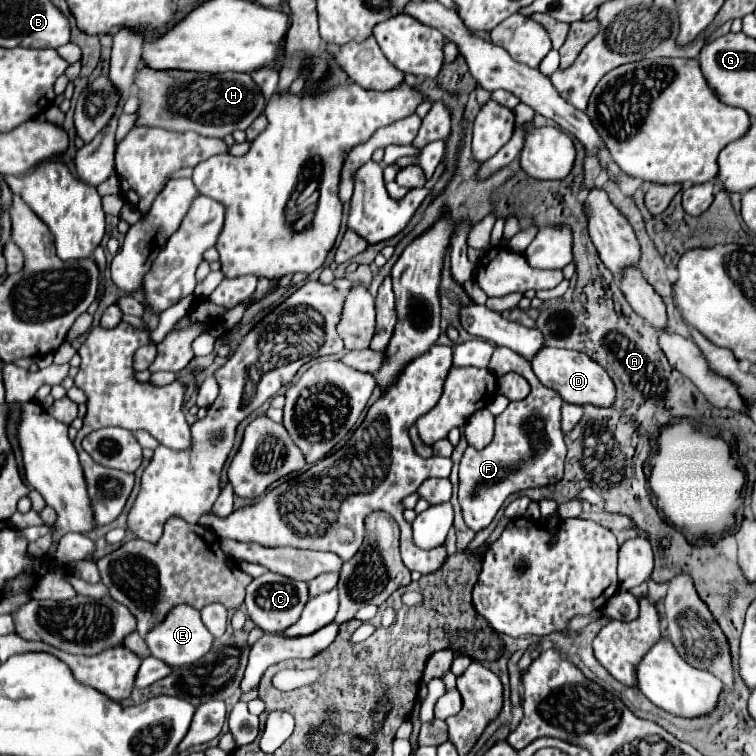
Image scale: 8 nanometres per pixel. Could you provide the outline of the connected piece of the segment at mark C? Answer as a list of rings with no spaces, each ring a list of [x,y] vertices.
[[[265,573],[265,575],[261,575],[261,577],[257,577],[249,583],[247,597],[245,597],[245,607],[247,607],[247,613],[249,613],[251,621],[257,627],[261,627],[267,633],[277,633],[277,631],[283,631],[283,629],[291,627],[299,619],[307,599],[309,599],[307,583],[293,581],[293,579],[277,575],[277,573]]]

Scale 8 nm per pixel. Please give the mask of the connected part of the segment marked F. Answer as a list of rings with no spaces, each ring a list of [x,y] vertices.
[[[515,355],[515,369],[525,373],[531,393],[527,399],[509,403],[509,407],[495,421],[495,437],[485,449],[467,447],[459,463],[459,503],[463,507],[463,517],[469,529],[485,529],[509,495],[555,485],[563,479],[563,461],[567,447],[561,431],[561,405],[563,399],[553,389],[541,385],[531,373],[529,361]]]

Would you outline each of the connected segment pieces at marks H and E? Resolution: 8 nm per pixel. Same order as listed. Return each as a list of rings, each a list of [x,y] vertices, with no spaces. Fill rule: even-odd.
[[[141,67],[135,77],[137,95],[141,99],[139,125],[163,127],[171,131],[195,131],[205,137],[231,135],[237,129],[247,129],[265,109],[265,97],[247,73],[179,73],[155,71]]]
[[[177,605],[165,617],[163,623],[155,625],[147,633],[145,641],[147,641],[147,647],[149,647],[153,657],[163,659],[171,667],[179,667],[179,665],[187,665],[187,663],[195,663],[199,657],[203,657],[211,649],[211,645],[213,645],[213,635],[203,625],[201,615],[199,615],[197,609],[193,609],[191,605]]]

